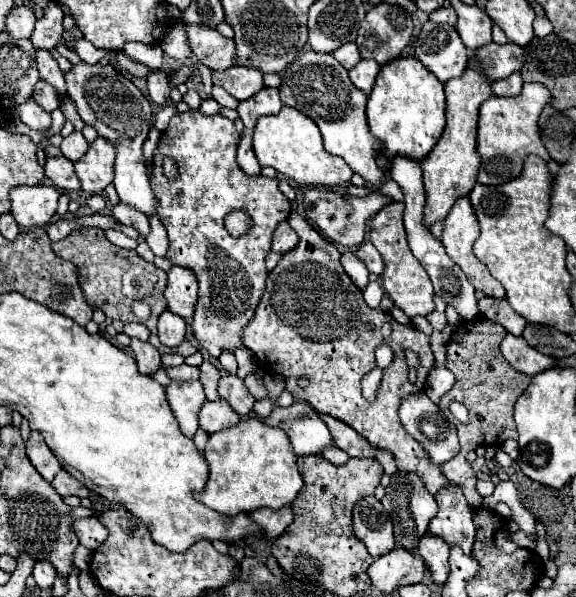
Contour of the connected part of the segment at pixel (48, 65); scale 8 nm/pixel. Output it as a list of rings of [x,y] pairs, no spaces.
[[[42,49],[42,51],[36,51],[36,63],[38,63],[40,79],[50,83],[60,93],[60,101],[66,99],[66,81],[64,81],[64,73],[60,71],[56,59],[48,51]]]

